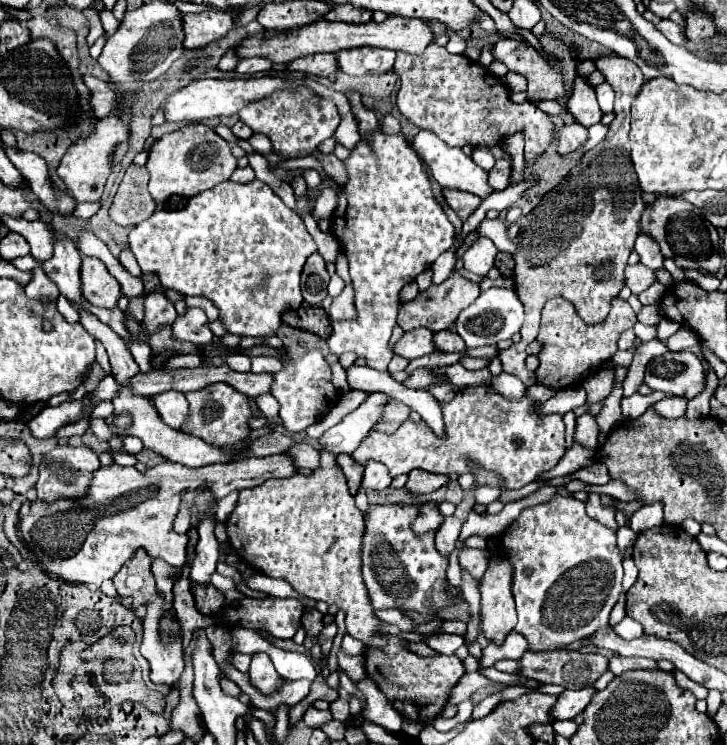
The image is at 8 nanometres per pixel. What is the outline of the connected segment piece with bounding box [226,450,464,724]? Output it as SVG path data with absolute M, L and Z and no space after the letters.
M324 450L324 454L320 454L320 470L314 470L310 476L296 474L292 478L272 478L252 490L242 490L238 504L226 522L226 532L232 550L240 558L244 558L246 564L258 568L270 578L286 580L294 590L308 598L324 600L326 604L336 604L346 612L348 634L366 644L364 658L368 676L380 684L380 690L406 720L426 724L428 720L440 714L440 710L448 702L450 688L454 688L464 674L464 664L456 654L438 654L434 658L422 658L406 650L406 642L402 638L378 632L380 620L374 618L374 610L370 606L368 592L362 582L360 550L364 536L364 518L354 504L354 496L348 492L346 476L342 474L334 454L328 454Z

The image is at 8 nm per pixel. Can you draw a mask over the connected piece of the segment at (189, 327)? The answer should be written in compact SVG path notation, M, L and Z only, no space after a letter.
M189 307L186 314L178 316L172 324L172 336L180 338L180 342L192 342L192 344L210 344L212 332L208 328L208 318L200 308Z

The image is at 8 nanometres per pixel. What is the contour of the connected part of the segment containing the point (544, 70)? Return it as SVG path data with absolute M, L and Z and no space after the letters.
M502 38L494 42L490 50L494 60L504 62L508 70L522 74L528 80L528 100L562 102L566 96L566 82L558 62L544 60L530 44Z

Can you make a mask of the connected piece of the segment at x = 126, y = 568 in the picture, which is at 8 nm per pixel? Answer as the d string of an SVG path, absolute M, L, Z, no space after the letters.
M136 550L136 554L120 568L116 578L112 578L118 596L132 598L132 610L146 606L156 596L156 584L150 566L152 558L144 550Z

